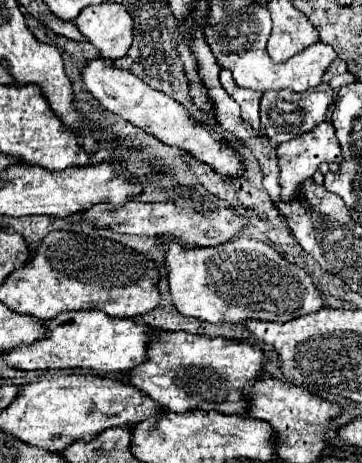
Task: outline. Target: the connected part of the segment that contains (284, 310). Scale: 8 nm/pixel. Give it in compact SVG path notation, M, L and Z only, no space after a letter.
M237 238L211 248L187 248L179 242L169 242L163 250L167 254L173 304L183 316L193 316L211 324L239 324L247 320L285 322L327 306L311 276L261 240Z

